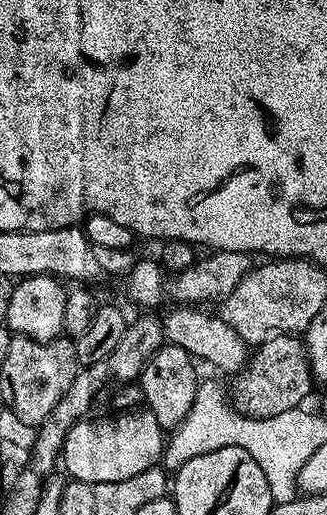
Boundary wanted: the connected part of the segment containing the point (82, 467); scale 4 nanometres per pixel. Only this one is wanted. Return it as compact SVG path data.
M131 408L119 412L115 422L99 422L96 426L89 421L75 426L73 437L65 450L65 460L67 456L69 465L79 466L78 477L82 481L132 478L139 472L145 472L148 466L160 465L165 449L165 431L161 424L157 424L151 410Z

